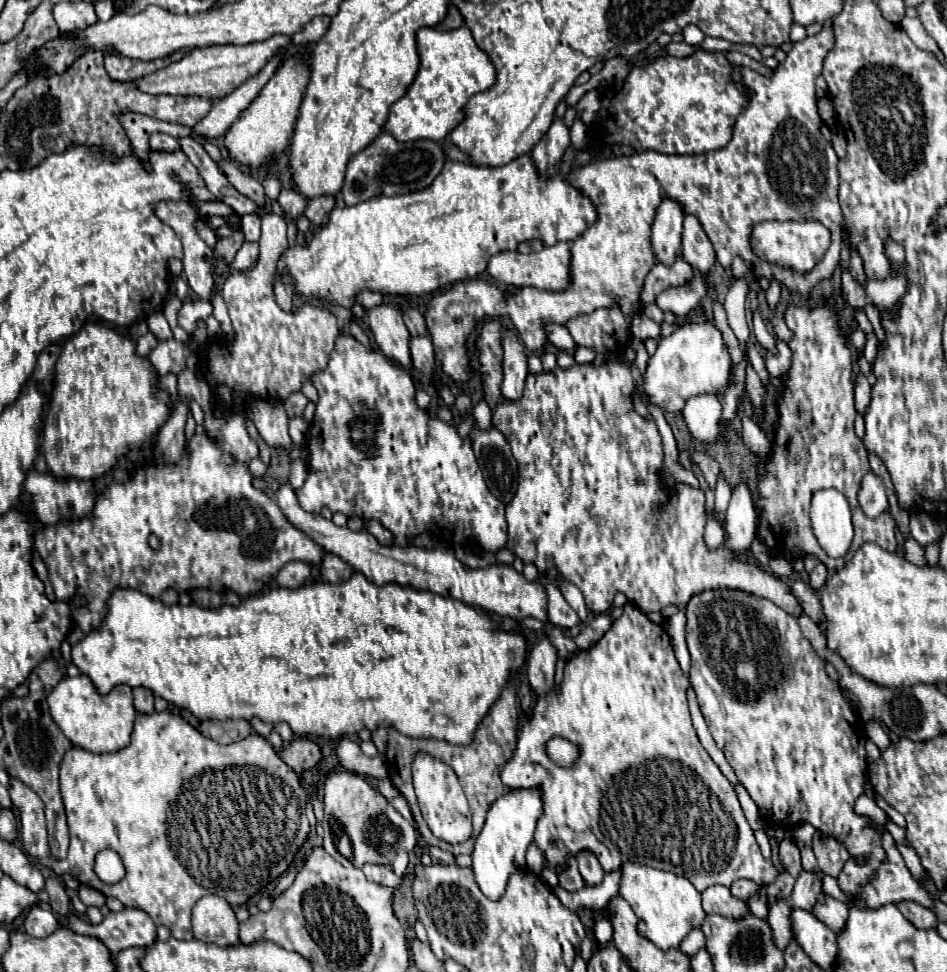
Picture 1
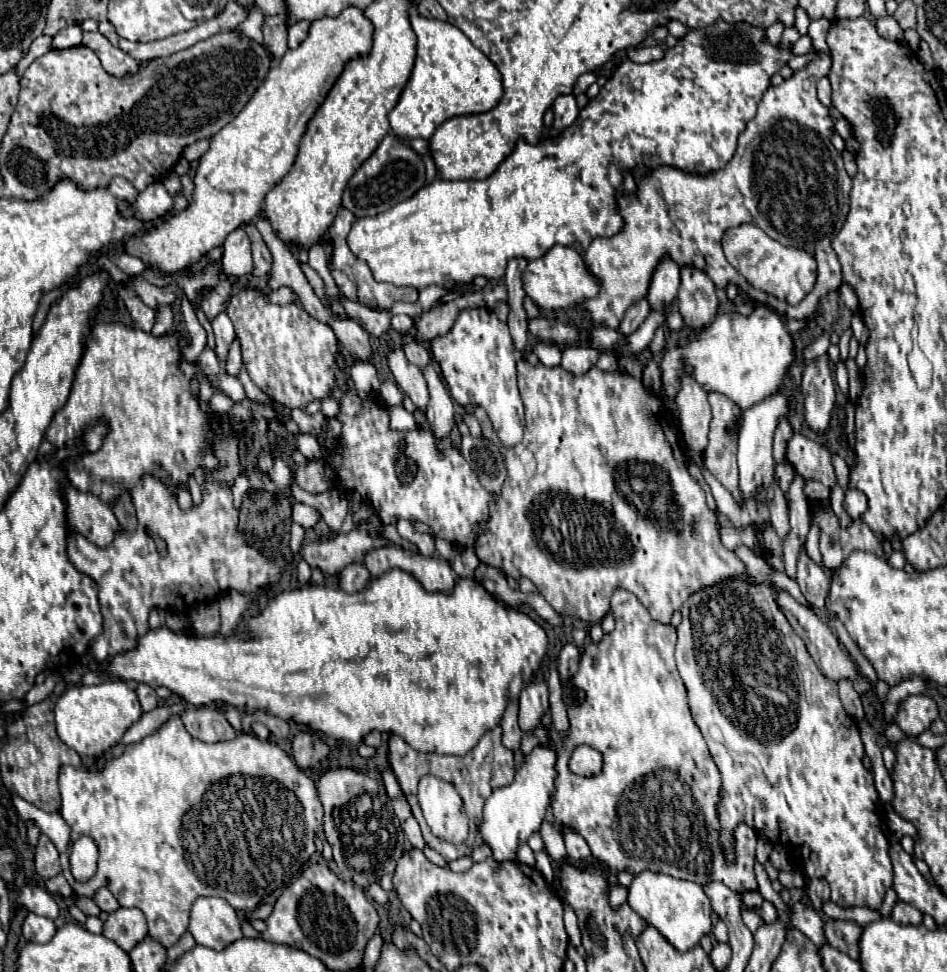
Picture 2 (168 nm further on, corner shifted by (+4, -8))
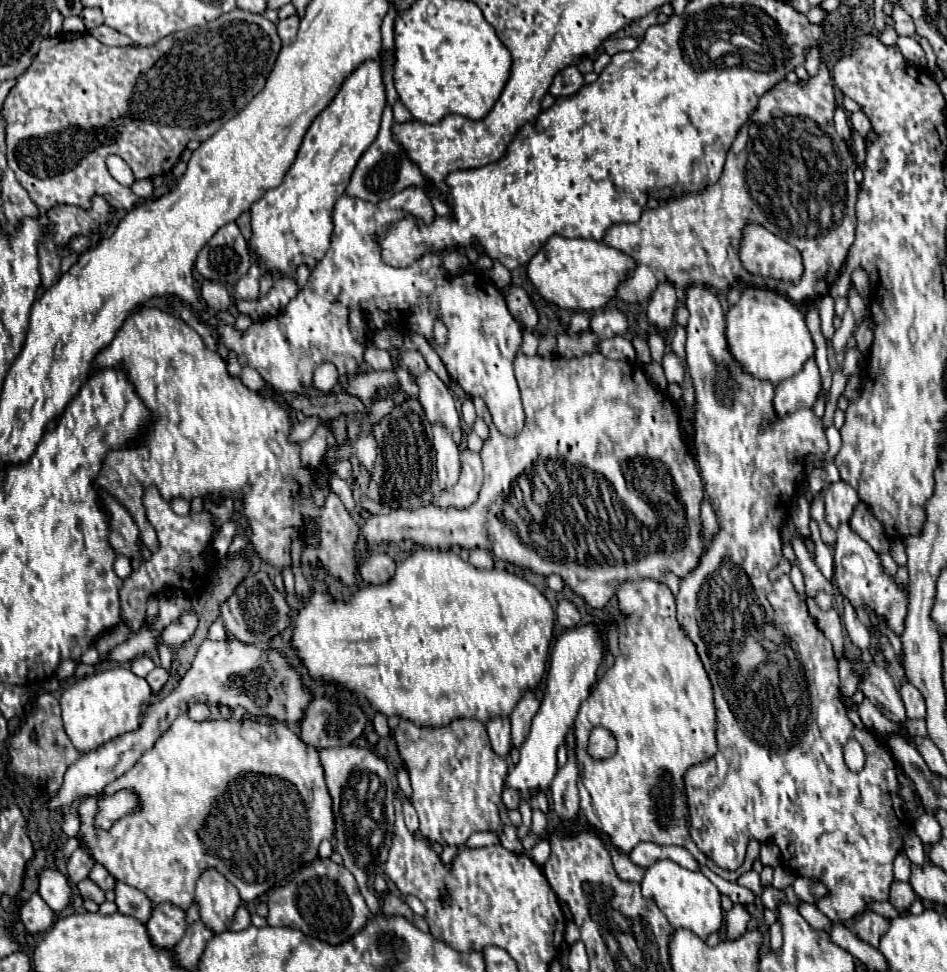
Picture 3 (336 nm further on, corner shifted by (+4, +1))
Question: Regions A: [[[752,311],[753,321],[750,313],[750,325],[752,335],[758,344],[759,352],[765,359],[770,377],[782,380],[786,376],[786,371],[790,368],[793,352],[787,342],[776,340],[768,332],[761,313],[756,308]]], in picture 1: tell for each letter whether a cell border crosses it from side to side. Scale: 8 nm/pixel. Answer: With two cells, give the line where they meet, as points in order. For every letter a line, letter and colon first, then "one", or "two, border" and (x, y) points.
A: two, border (777, 340), (775, 343), (777, 352), (774, 354), (761, 344), (758, 344)

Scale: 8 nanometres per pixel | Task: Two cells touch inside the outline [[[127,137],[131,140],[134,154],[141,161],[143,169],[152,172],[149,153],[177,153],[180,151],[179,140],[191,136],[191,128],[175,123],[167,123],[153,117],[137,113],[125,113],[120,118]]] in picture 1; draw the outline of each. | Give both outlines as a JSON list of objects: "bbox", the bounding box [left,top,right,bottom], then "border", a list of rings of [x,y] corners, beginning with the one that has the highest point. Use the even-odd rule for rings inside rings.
[{"bbox":[120,113,191,172],"border":[[[125,113],[120,118],[121,125],[125,130],[127,137],[131,140],[134,154],[141,161],[143,169],[152,172],[152,165],[149,159],[150,135],[153,133],[166,133],[176,139],[191,136],[191,128],[181,126],[175,123],[167,123],[153,117],[140,115],[137,113]]]},{"bbox":[150,133,180,153],"border":[[[153,133],[150,135],[150,149],[163,153],[177,153],[180,151],[179,140],[166,133]]]}]

